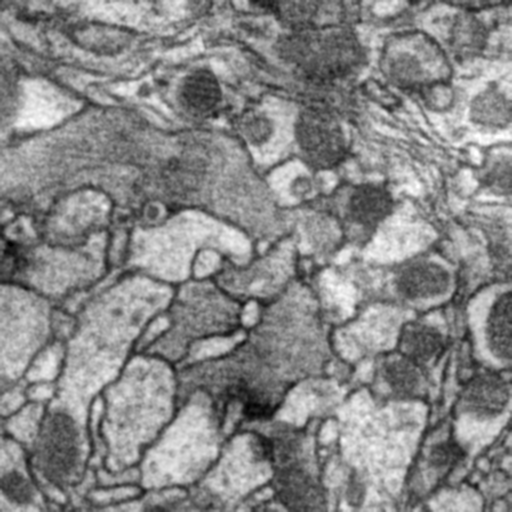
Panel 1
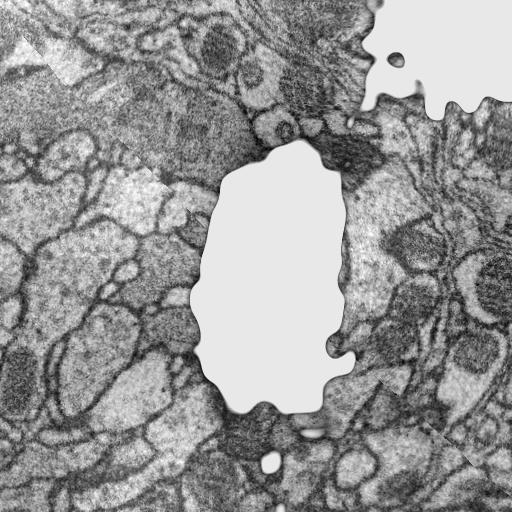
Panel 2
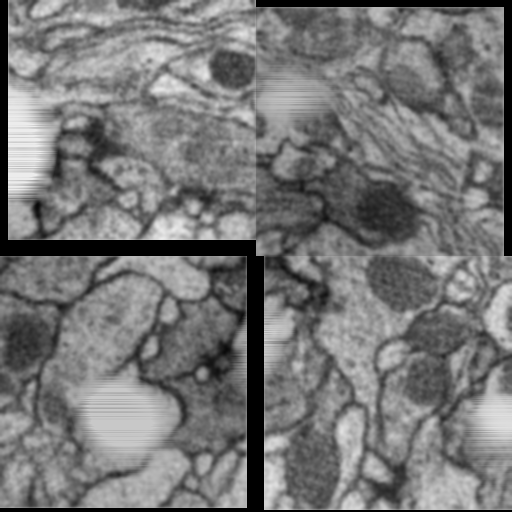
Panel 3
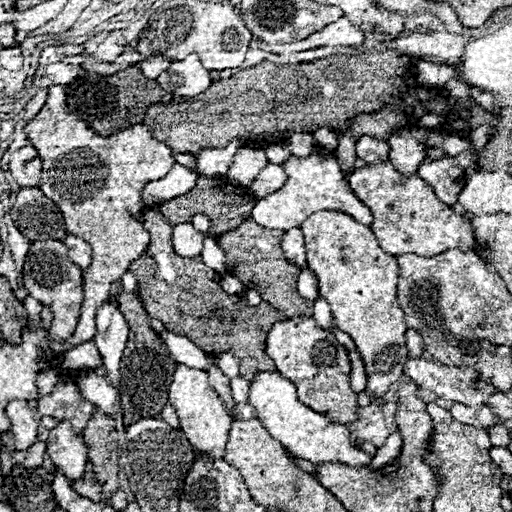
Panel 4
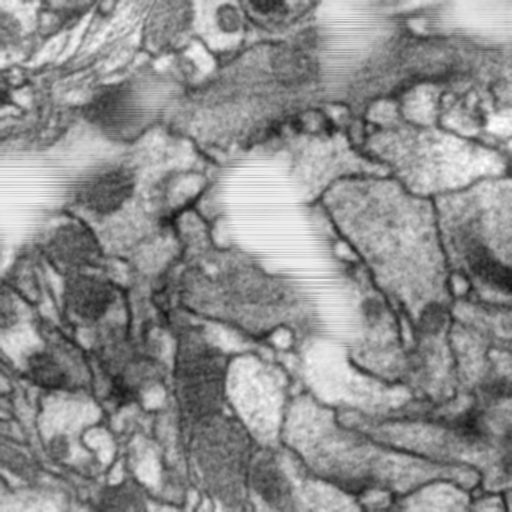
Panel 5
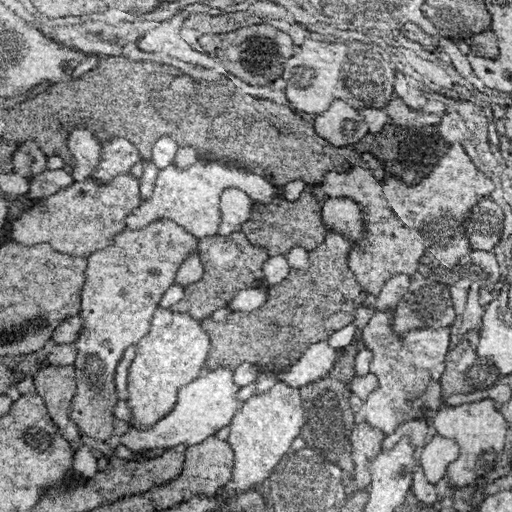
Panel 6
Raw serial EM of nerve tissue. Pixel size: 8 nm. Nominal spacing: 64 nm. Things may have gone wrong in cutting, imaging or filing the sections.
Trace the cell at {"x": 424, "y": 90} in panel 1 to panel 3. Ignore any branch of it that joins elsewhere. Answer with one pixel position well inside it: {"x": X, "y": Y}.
{"x": 449, "y": 104}

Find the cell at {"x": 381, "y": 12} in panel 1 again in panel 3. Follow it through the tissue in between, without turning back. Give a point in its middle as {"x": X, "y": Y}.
{"x": 381, "y": 16}

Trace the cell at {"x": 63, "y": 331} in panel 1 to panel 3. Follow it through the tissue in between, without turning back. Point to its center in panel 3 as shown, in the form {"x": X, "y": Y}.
{"x": 59, "y": 266}

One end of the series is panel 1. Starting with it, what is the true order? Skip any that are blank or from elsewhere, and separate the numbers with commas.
1, 2, 6, 5, 4, 3

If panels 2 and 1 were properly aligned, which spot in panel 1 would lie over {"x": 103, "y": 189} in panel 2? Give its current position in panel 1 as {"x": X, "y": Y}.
{"x": 130, "y": 240}

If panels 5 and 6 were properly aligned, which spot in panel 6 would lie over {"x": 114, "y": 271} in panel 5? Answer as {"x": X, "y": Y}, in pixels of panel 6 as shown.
{"x": 407, "y": 283}

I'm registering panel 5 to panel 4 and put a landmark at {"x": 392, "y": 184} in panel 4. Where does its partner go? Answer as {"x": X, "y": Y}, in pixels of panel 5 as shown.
{"x": 409, "y": 134}

